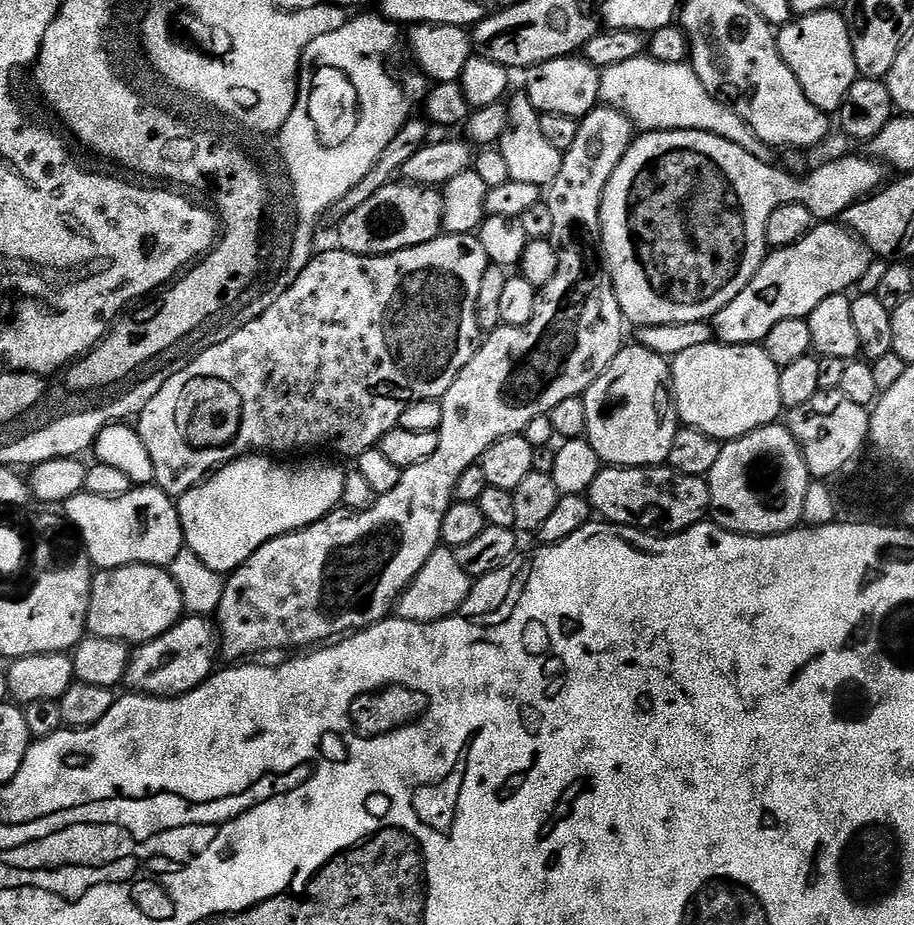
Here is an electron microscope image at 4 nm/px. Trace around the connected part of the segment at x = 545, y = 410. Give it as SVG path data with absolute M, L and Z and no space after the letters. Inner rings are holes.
M598 106L579 121L574 144L564 152L562 170L558 170L558 178L554 178L554 182L547 185L546 188L546 203L554 218L550 239L559 249L560 265L558 266L558 274L554 274L554 278L550 278L547 286L539 289L534 306L534 318L530 318L530 322L526 322L526 326L505 324L495 328L493 332L487 333L486 339L477 347L475 354L470 358L470 362L466 362L466 366L460 371L458 378L450 386L450 390L446 390L446 394L440 400L442 422L440 423L438 450L434 450L434 454L430 454L430 458L426 458L426 462L418 462L418 466L403 469L398 486L394 486L394 490L390 490L390 494L377 496L372 508L367 508L361 512L337 510L331 512L329 516L324 516L318 522L314 522L308 528L299 528L296 532L288 532L284 536L274 538L263 544L258 550L254 550L254 554L250 554L250 558L245 564L238 566L231 572L225 579L222 602L218 602L218 610L214 617L214 627L218 633L218 652L223 659L224 656L228 659L225 661L243 662L248 657L259 656L261 653L272 653L280 649L303 649L307 646L306 644L312 644L308 646L320 646L325 642L335 641L345 634L368 628L380 620L389 619L391 612L388 611L391 608L393 611L397 607L400 596L408 588L408 583L422 570L422 566L426 566L430 554L434 554L434 550L441 547L442 518L448 507L454 503L458 478L462 478L462 474L466 474L468 468L483 460L486 450L490 450L490 446L494 446L494 442L498 442L507 436L521 435L524 428L530 426L530 422L534 422L534 418L548 415L554 410L554 406L558 406L558 402L564 401L565 398L583 396L586 389L608 369L610 362L614 362L614 358L626 344L626 340L624 340L626 321L618 306L618 298L614 294L612 277L608 275L605 265L602 263L601 253L598 251L600 244L600 207L606 186L610 182L614 170L618 170L618 162L626 154L626 150L630 150L633 139L634 125L632 120L626 118L626 114L622 114L613 108Z

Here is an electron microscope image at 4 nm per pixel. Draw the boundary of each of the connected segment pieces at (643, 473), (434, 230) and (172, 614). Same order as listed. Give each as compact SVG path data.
M667 466L654 468L601 467L598 478L586 493L593 513L601 521L627 528L651 530L656 534L675 534L701 523L709 515L710 486L702 476L682 474Z
M393 182L387 184L378 194L374 194L367 202L362 202L358 210L343 217L340 223L340 244L343 251L359 256L385 256L398 250L406 250L414 246L422 246L435 236L441 235L444 226L444 198L435 188L423 188L420 184Z
M131 564L130 566L122 566L121 568L105 568L97 571L91 577L90 587L88 590L88 626L87 631L91 635L98 638L110 638L111 640L121 640L123 644L129 646L139 646L149 644L151 640L157 640L162 634L166 634L166 630L170 630L185 615L184 603L182 602L182 594L178 590L178 584L174 582L171 571L167 567L159 568L153 564Z

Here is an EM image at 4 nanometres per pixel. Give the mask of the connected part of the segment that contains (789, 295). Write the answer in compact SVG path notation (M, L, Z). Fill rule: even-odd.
M836 222L817 223L812 231L807 232L796 244L769 251L765 255L758 274L750 278L746 290L742 290L742 294L738 294L734 302L722 306L722 310L718 310L718 314L712 316L712 335L722 344L760 344L766 338L766 334L770 334L770 330L778 326L778 322L786 322L786 318L803 320L821 302L826 302L826 298L855 289L873 259L873 252L847 228Z

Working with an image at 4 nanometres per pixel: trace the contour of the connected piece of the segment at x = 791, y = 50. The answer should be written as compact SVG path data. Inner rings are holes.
M840 10L797 16L776 32L776 49L790 66L790 74L798 78L798 86L810 98L818 110L829 114L839 113L850 86L858 78L854 62L854 46L850 42L850 30L845 13Z

